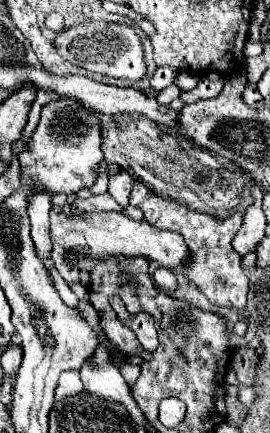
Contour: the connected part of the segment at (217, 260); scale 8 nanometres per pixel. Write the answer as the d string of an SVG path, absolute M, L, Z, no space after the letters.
M135 181L133 191L131 191L131 199L129 203L133 207L139 207L145 213L145 219L159 229L169 229L169 231L177 231L185 237L187 247L191 249L193 257L191 261L183 267L183 273L187 275L187 279L191 283L195 283L211 303L215 305L233 305L237 309L245 307L245 299L247 299L247 291L249 291L249 279L241 269L241 255L233 251L231 241L235 237L235 233L241 227L243 215L235 213L229 219L213 219L211 215L203 215L197 211L189 211L187 207L175 203L175 201L163 201L161 197L157 197L155 193L151 193L143 183Z

